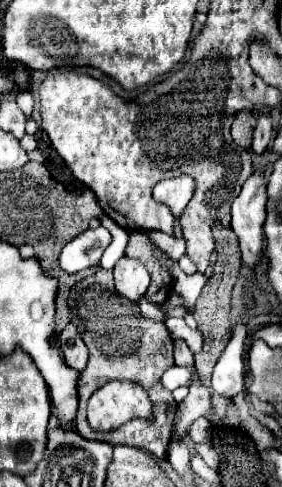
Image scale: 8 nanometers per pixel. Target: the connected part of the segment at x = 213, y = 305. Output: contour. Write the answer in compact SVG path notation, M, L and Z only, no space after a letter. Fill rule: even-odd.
M215 226L213 228L213 236L215 236L215 244L217 244L217 250L215 250L215 270L209 278L209 284L203 288L201 296L197 298L195 306L193 306L193 316L197 320L197 328L201 330L203 334L203 350L199 354L195 354L195 368L197 368L197 374L199 374L199 380L205 388L209 388L211 392L211 404L213 404L213 410L217 416L223 416L231 404L229 398L223 398L219 396L217 392L213 392L213 388L209 386L211 384L211 372L213 372L213 366L223 350L223 346L229 342L231 338L231 318L229 318L229 312L231 312L231 290L237 282L237 276L239 276L239 268L241 268L241 254L239 254L239 242L237 242L237 236L231 228L223 228L223 226Z

